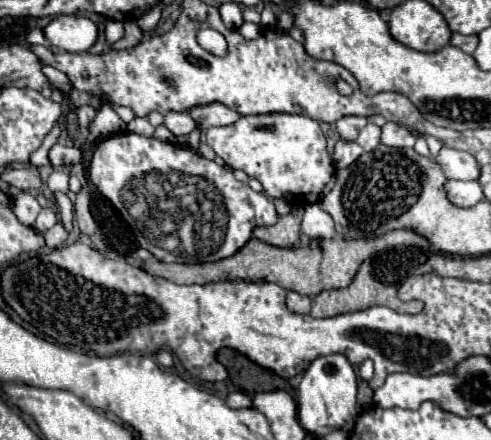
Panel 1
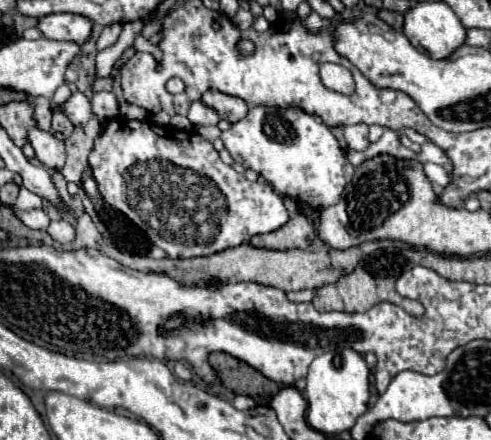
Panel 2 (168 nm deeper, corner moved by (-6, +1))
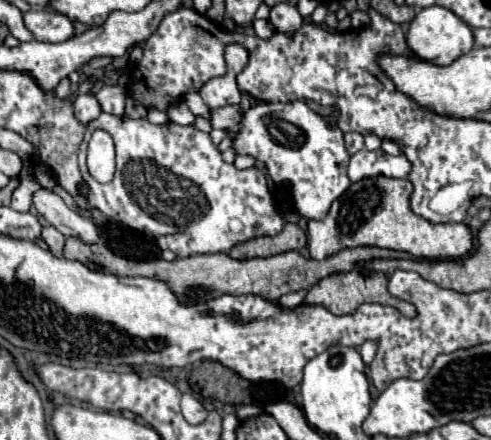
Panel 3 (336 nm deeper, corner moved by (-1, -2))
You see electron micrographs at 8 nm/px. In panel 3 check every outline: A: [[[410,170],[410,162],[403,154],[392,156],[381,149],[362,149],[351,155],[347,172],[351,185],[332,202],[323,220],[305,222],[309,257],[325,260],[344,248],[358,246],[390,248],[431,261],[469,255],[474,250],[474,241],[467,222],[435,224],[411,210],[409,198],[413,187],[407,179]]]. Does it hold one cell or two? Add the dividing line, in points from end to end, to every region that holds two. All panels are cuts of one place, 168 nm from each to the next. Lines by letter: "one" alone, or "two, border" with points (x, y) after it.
A: two, border (406, 178), (377, 175), (375, 177), (365, 177), (351, 183)

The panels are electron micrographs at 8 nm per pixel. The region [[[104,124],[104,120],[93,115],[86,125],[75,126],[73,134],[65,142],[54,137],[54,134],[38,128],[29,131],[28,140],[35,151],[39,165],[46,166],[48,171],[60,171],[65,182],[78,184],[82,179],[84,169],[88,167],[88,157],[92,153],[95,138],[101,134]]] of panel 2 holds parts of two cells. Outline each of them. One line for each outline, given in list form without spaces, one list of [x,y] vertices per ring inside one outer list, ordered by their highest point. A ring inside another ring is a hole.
[[[93,115],[86,125],[75,126],[73,134],[65,141],[65,166],[58,170],[65,182],[80,183],[83,171],[88,167],[88,157],[92,153],[95,138],[101,134],[104,124],[104,120]]]
[[[35,128],[29,131],[28,140],[35,151],[39,165],[46,166],[48,171],[59,170],[65,166],[65,142],[54,137],[54,134]]]

